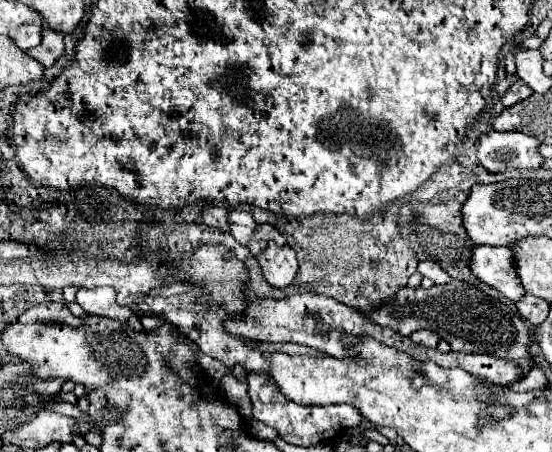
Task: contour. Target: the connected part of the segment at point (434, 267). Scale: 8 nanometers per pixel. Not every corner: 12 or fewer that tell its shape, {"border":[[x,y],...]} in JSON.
{"border":[[421,261],[417,271],[435,285],[445,285],[451,277],[435,263]]}

